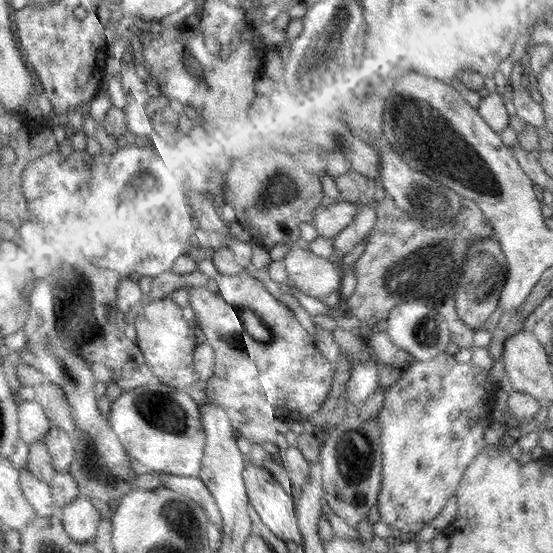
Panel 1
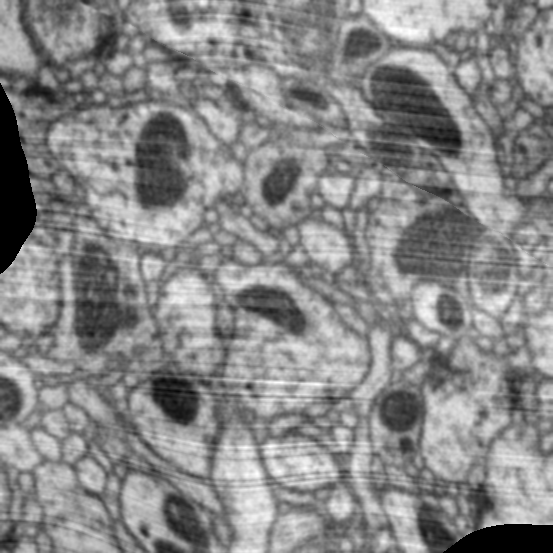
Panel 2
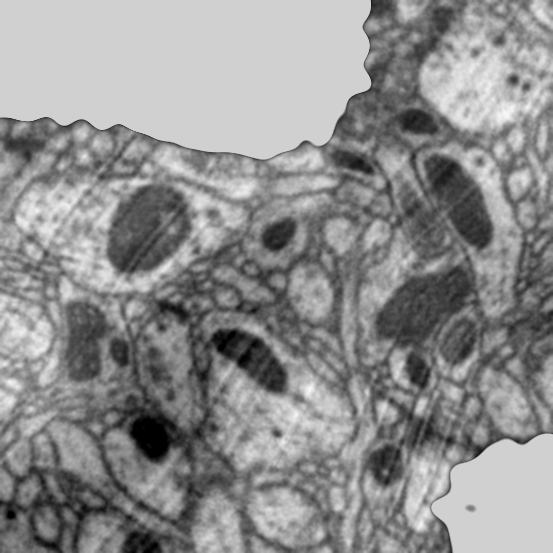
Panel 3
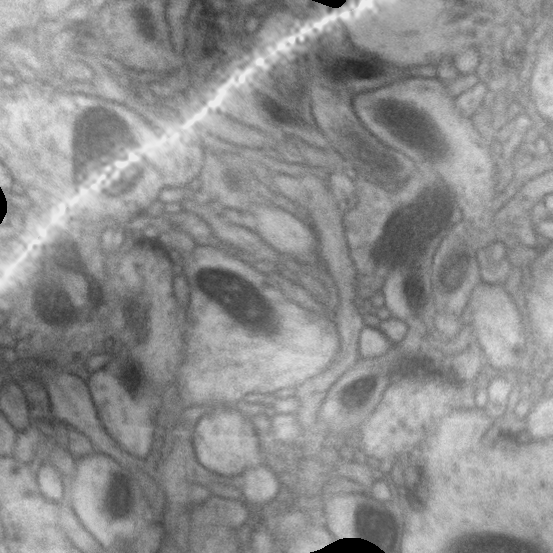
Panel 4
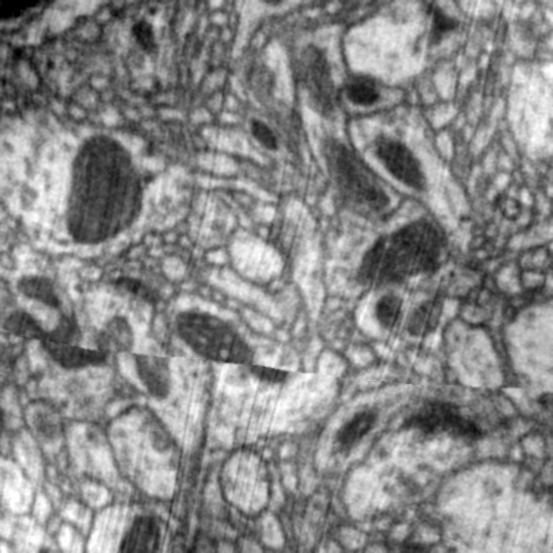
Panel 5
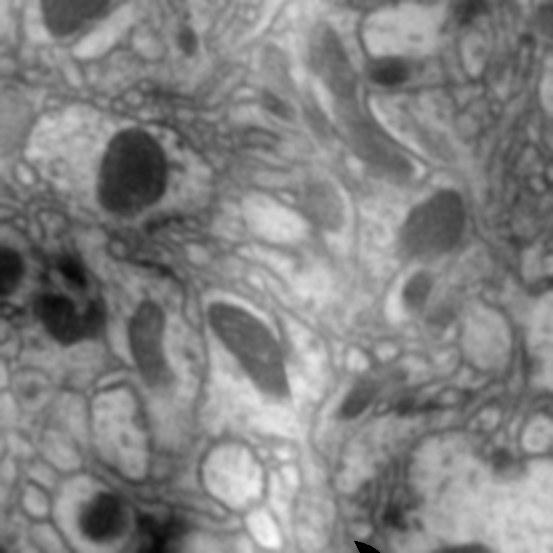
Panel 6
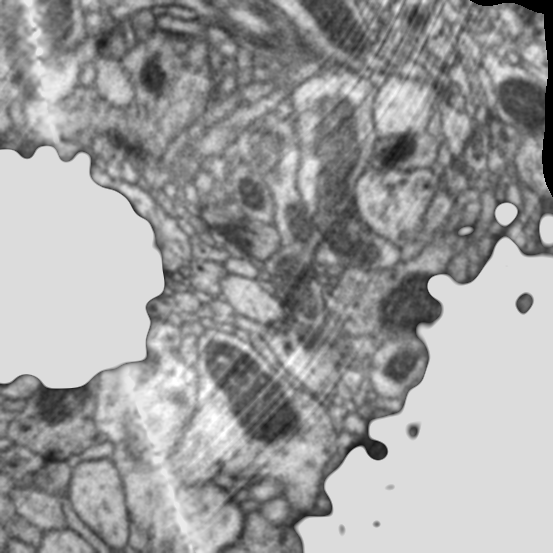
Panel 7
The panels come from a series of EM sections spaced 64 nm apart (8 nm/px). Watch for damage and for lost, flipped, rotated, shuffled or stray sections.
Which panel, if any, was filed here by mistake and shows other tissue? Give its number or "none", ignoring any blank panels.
none

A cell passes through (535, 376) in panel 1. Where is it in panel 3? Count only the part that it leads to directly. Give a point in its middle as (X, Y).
(507, 407)

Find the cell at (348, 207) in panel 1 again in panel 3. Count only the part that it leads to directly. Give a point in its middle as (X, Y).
(343, 237)

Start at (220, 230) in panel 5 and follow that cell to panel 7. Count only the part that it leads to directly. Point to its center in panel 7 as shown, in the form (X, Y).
(204, 280)

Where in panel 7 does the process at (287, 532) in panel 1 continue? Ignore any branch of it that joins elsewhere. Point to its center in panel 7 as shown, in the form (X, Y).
(200, 524)

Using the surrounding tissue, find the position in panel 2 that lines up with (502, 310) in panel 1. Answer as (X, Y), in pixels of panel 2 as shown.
(521, 294)

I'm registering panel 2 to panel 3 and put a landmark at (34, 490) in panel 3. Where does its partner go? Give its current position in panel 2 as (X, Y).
(75, 448)

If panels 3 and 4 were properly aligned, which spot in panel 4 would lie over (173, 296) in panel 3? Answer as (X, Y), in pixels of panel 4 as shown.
(149, 229)

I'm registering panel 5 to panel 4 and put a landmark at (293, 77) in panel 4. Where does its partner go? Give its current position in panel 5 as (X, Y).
(290, 104)

